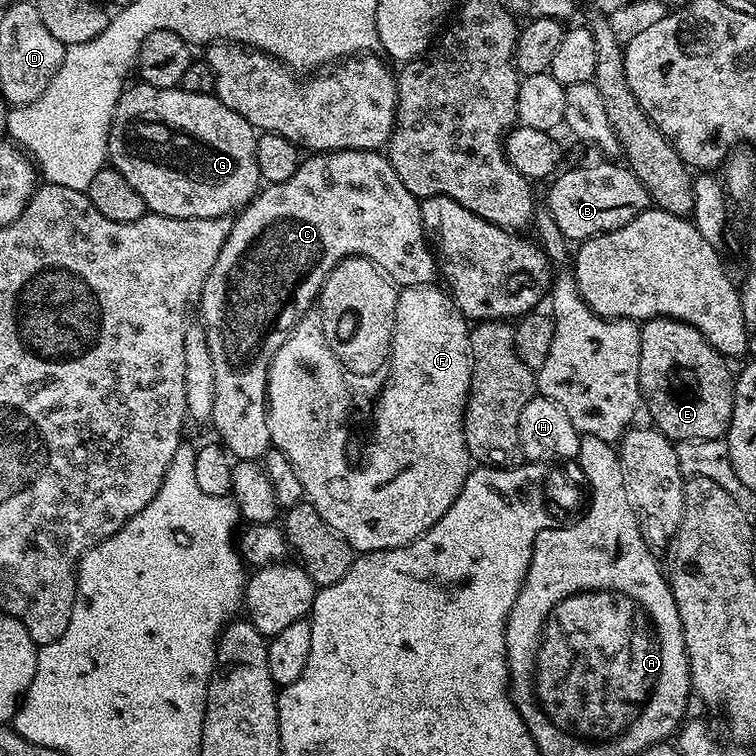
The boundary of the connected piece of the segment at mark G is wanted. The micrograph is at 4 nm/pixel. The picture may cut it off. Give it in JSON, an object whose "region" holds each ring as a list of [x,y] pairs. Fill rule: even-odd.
{"region":[[[136,82],[133,88],[132,85],[125,87],[124,93],[120,96],[120,101],[116,104],[110,134],[108,135],[107,163],[116,168],[118,174],[122,174],[122,178],[126,178],[126,182],[130,182],[130,186],[134,186],[134,190],[138,190],[138,194],[142,194],[142,202],[149,213],[157,216],[178,218],[179,220],[182,218],[232,216],[237,210],[243,209],[244,205],[249,204],[253,196],[262,187],[260,171],[258,170],[258,158],[256,157],[257,135],[257,129],[253,128],[250,122],[246,122],[246,118],[242,118],[242,114],[234,114],[234,110],[230,110],[230,106],[223,104],[215,94],[210,96],[206,94],[190,94],[186,90],[179,88],[179,86],[158,89],[150,84]]]}

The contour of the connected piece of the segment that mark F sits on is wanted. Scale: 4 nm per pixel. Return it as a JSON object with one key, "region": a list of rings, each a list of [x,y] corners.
{"region":[[[423,284],[417,288],[400,288],[397,298],[396,313],[393,320],[391,352],[387,361],[388,381],[383,385],[386,394],[378,394],[378,399],[383,404],[398,404],[398,414],[410,412],[408,428],[412,434],[408,434],[408,446],[420,446],[412,448],[408,452],[408,462],[412,468],[408,468],[402,478],[396,478],[396,484],[390,484],[382,492],[370,494],[370,502],[378,502],[386,498],[388,504],[370,504],[362,502],[362,498],[356,498],[354,502],[346,502],[344,498],[338,498],[336,492],[322,492],[322,484],[318,480],[318,472],[314,470],[312,462],[312,444],[314,436],[310,436],[316,414],[332,414],[330,406],[338,402],[349,401],[350,384],[344,381],[345,369],[341,361],[337,359],[333,345],[328,345],[329,333],[326,331],[324,317],[319,311],[307,312],[294,326],[294,330],[282,342],[280,349],[272,355],[272,361],[268,363],[268,425],[270,426],[270,438],[272,447],[282,450],[286,458],[294,466],[294,474],[298,474],[298,482],[302,482],[307,503],[322,514],[322,518],[339,534],[346,543],[357,553],[381,552],[387,548],[401,548],[403,544],[409,544],[411,540],[417,540],[458,498],[462,486],[466,482],[470,471],[470,457],[466,438],[464,437],[464,411],[468,405],[468,391],[470,390],[470,378],[472,377],[472,359],[468,353],[469,321],[458,310],[456,301],[443,287],[436,288],[432,284]]]}

